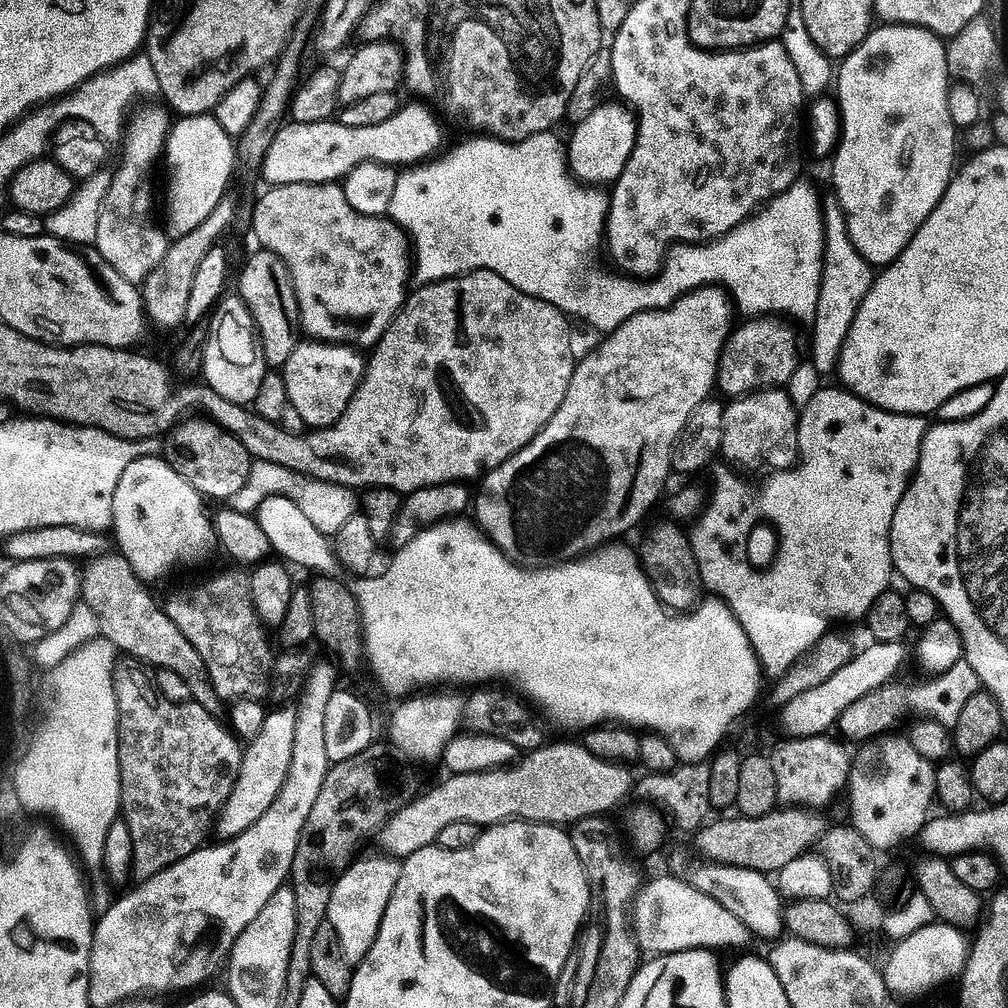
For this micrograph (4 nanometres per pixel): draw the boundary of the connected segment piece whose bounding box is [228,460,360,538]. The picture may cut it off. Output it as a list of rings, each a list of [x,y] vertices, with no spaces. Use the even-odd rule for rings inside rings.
[[[261,460],[253,463],[246,486],[228,501],[228,506],[238,513],[255,515],[262,502],[274,496],[288,497],[290,501],[294,501],[302,514],[305,514],[306,518],[329,538],[334,538],[343,526],[346,526],[350,518],[357,515],[360,506],[357,493],[353,489],[334,483],[305,480],[297,473],[286,470],[285,467]]]

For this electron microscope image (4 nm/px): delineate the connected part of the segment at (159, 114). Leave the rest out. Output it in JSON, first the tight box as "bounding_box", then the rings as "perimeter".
{"bounding_box":[95,108,170,286],"perimeter":[[[160,108],[137,111],[131,117],[130,131],[122,144],[124,157],[120,160],[120,169],[115,169],[110,194],[106,194],[102,214],[98,214],[95,251],[100,251],[101,258],[120,275],[123,283],[137,286],[152,277],[152,271],[166,259],[170,247],[167,231],[161,221],[160,224],[156,221],[156,188],[151,180],[156,163],[161,163],[170,131],[169,113]]]}

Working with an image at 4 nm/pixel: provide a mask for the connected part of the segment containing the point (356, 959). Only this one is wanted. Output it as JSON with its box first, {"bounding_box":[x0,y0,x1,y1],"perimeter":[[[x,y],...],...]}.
{"bounding_box":[328,854,403,966],"perimeter":[[[387,854],[368,856],[357,859],[348,865],[345,872],[336,877],[332,886],[328,923],[334,926],[338,938],[342,941],[342,950],[346,953],[346,962],[353,966],[360,964],[370,954],[374,942],[378,938],[378,930],[382,926],[382,918],[386,918],[386,906],[390,906],[390,898],[394,898],[394,890],[398,886],[398,878],[402,878],[403,863],[397,857]]]}

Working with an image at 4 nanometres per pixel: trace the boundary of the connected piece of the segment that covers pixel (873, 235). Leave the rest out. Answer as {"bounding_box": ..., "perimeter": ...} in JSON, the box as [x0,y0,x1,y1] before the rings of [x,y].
{"bounding_box":[830,24,958,270],"perimeter":[[[884,24],[873,27],[862,46],[843,59],[834,76],[834,99],[840,109],[840,141],[830,160],[835,199],[844,212],[858,254],[880,270],[893,264],[910,246],[958,171],[958,130],[950,119],[947,52],[945,41],[925,28]]]}

